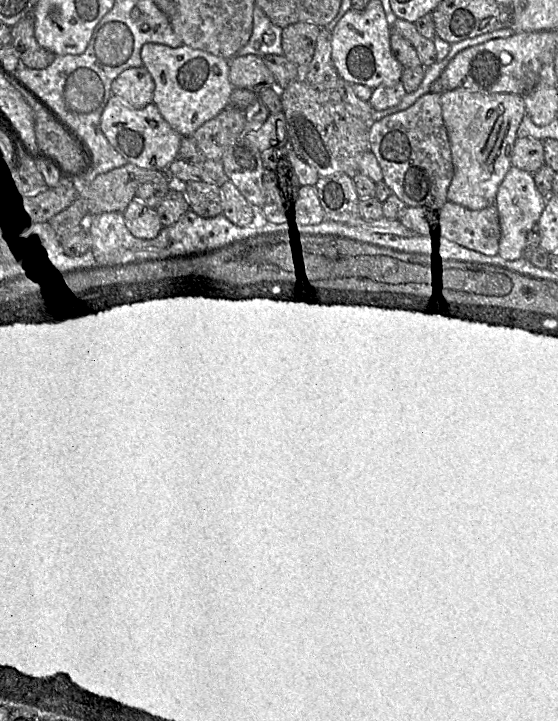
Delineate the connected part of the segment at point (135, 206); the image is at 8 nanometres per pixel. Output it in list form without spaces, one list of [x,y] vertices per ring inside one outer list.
[[[137,199],[129,203],[123,217],[127,229],[139,239],[153,239],[163,229],[157,211]]]

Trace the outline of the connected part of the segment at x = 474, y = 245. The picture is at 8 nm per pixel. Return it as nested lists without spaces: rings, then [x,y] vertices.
[[[448,200],[440,210],[435,211],[439,215],[439,232],[436,234],[444,234],[462,246],[486,255],[498,254],[501,229],[496,204],[472,210]]]

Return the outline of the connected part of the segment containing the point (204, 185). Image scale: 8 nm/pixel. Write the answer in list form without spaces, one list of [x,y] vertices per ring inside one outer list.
[[[204,181],[180,184],[190,209],[203,218],[214,218],[223,213],[223,197],[218,185]]]

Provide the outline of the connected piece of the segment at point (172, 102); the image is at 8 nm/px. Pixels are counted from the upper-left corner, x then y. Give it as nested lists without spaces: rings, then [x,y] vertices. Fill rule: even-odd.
[[[156,43],[143,45],[141,59],[155,84],[153,103],[181,136],[192,136],[201,125],[230,104],[234,87],[229,80],[228,60],[187,45],[171,48]]]

